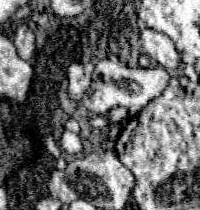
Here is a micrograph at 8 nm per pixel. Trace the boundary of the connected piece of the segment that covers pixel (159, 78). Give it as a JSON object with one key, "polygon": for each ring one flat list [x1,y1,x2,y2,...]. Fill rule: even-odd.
{"polygon":[[105,58,105,60,97,62,97,66,93,70,93,84,87,90,83,106,97,116,107,116,109,110,115,106,125,106,129,110,129,116,137,116,151,100,155,100,163,94,163,90,169,84,169,78,171,76,161,66,129,68,127,64,123,64,119,60]]}

